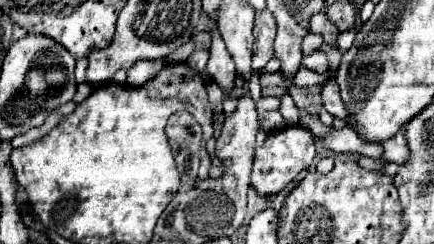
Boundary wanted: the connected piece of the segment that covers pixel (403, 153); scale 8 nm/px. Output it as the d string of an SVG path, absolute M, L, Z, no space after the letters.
M398 132L398 136L392 136L390 140L384 140L380 144L384 148L380 160L382 162L396 162L396 164L404 164L408 158L408 146L406 146L406 138L404 132Z

